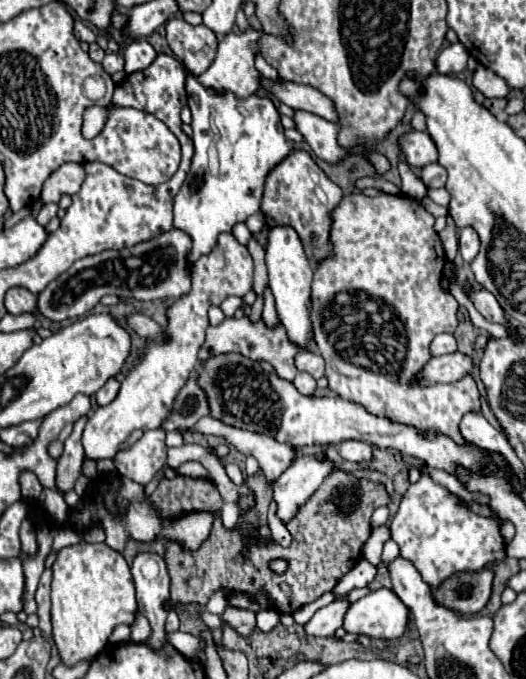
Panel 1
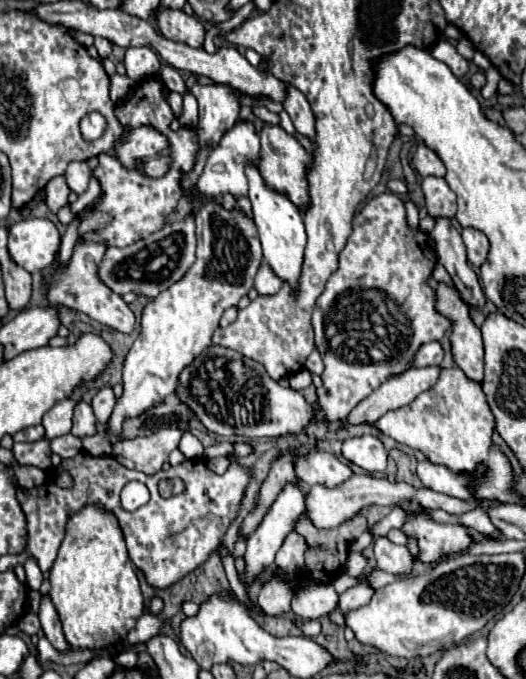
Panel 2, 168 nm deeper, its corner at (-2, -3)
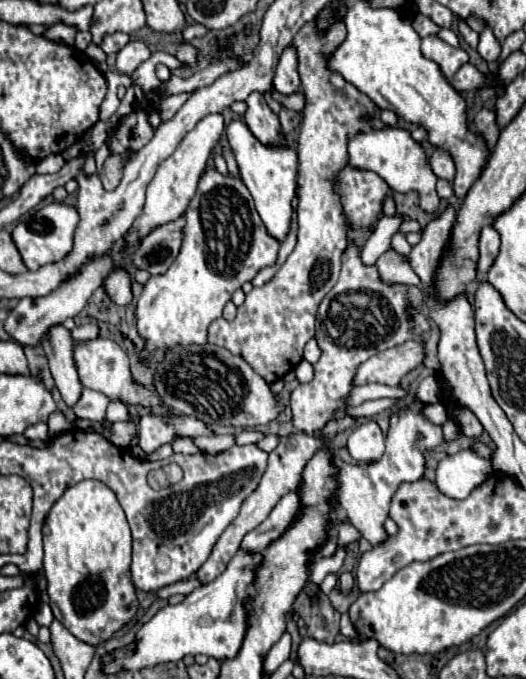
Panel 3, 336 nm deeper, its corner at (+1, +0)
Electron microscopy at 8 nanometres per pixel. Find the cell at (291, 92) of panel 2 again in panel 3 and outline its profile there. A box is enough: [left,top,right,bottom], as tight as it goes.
[273,47,301,95]

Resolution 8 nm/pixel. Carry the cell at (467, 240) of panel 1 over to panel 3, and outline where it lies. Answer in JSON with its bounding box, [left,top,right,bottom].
[477,227,499,275]

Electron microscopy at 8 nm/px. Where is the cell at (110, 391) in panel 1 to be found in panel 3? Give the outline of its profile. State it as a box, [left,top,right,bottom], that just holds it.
[73,389,109,421]

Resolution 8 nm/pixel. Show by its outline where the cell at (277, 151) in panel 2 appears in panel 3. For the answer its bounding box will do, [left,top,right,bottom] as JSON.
[243,93,285,147]

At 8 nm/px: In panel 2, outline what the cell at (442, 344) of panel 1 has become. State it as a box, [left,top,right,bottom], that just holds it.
[410,342,444,368]

